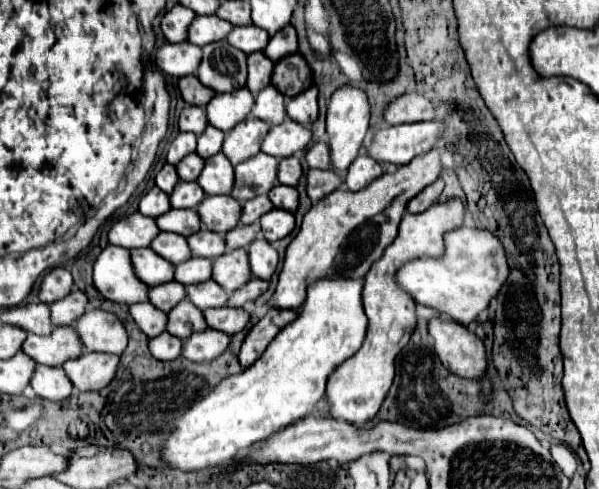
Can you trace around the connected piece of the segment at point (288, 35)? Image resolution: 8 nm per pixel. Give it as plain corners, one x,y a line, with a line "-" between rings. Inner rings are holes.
291,24
281,28
275,36
271,36
269,44
263,50
263,54
273,62
277,62
285,54
293,54
293,52
297,52
297,34
295,34
295,28

